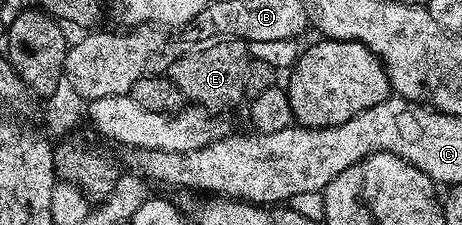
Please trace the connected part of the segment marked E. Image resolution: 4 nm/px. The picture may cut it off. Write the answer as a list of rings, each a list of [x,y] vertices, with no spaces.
[[[241,39],[218,41],[215,45],[200,47],[198,50],[185,53],[185,57],[177,57],[173,61],[169,78],[177,89],[181,89],[184,100],[196,107],[203,107],[212,113],[231,111],[243,95],[248,94],[247,74],[252,61],[249,43]]]

